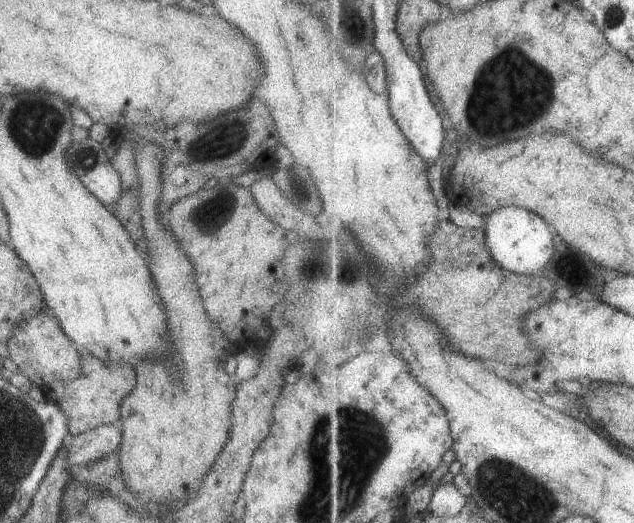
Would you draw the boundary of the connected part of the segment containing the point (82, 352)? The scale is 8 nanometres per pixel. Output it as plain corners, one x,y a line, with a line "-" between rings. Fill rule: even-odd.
74,345
79,353
80,372
77,379
68,382
55,382
53,393
45,393
65,415
68,436
79,432
109,425
120,419
120,401
135,387
133,369
127,363
105,363
93,357
84,347

